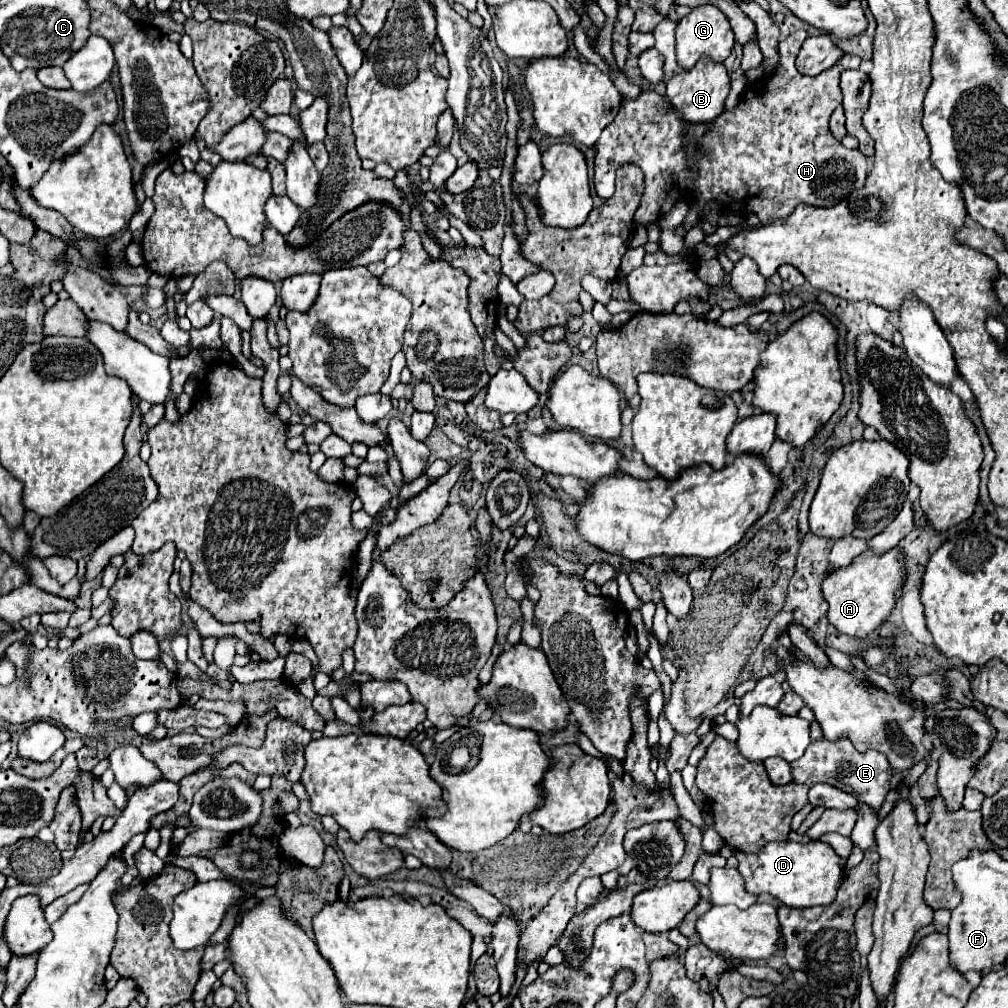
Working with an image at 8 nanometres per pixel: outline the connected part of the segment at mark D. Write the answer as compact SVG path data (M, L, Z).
M795 841L769 843L759 853L735 853L735 857L739 859L739 873L743 875L745 889L749 893L769 893L789 907L815 907L833 903L847 863L847 859L837 855L831 845L821 841L809 841L807 845Z

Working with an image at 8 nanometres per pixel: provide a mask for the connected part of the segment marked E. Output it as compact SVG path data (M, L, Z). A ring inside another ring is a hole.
M829 739L813 741L807 747L805 755L791 763L791 773L793 773L795 783L805 783L809 787L813 787L815 783L831 783L831 785L839 787L841 791L855 793L855 797L859 801L871 805L873 809L879 809L883 805L885 795L889 791L891 775L893 775L885 755L879 755L877 751L859 753L859 751L855 751L855 747L849 739L839 739L835 743L831 743Z

